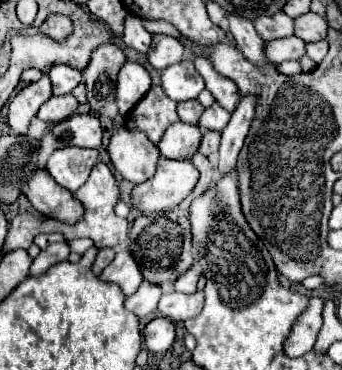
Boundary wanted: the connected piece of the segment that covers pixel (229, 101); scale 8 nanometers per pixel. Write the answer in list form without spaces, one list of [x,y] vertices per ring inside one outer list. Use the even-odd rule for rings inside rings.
[[[194,55],[192,57],[194,65],[196,65],[196,71],[204,77],[206,81],[206,89],[216,97],[216,101],[228,109],[228,111],[234,111],[240,95],[238,95],[238,87],[236,83],[232,83],[228,77],[220,75],[214,67],[212,67],[212,61],[208,57],[200,57],[200,55]]]

